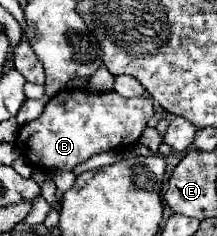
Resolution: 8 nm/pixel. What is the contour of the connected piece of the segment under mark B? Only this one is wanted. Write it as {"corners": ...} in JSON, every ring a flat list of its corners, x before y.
{"corners":[[61,90,59,94,55,94,51,98,51,102,45,104,43,114,37,120,31,120,21,128,19,140,21,140,21,148,25,148,25,156,29,160,35,160,37,166,73,170,77,164,91,158,93,154,123,148,123,146,137,142,137,138,145,130,147,120,151,116,153,116,153,102,147,94,141,98,123,98,117,92,95,94,95,92,87,92,87,90]]}

